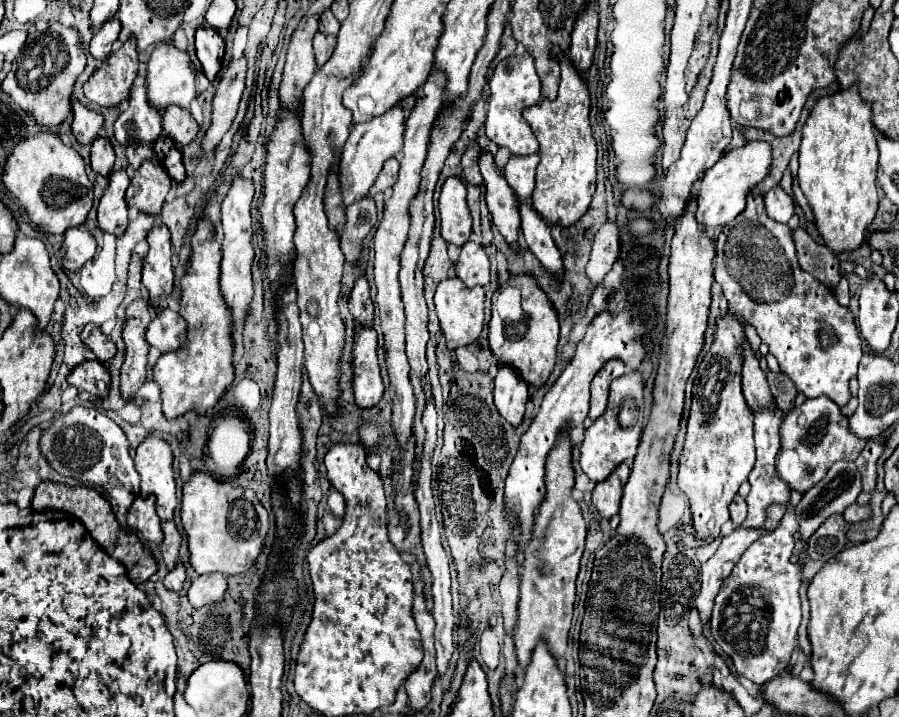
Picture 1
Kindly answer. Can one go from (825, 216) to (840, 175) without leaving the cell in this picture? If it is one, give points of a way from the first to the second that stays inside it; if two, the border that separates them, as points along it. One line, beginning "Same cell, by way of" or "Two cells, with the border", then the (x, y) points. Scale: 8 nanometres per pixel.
Same cell, by way of (818, 190)

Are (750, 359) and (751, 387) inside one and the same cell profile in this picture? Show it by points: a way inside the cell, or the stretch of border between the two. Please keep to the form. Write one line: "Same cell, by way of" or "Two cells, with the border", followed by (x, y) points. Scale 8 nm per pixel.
Same cell, by way of (753, 373)

